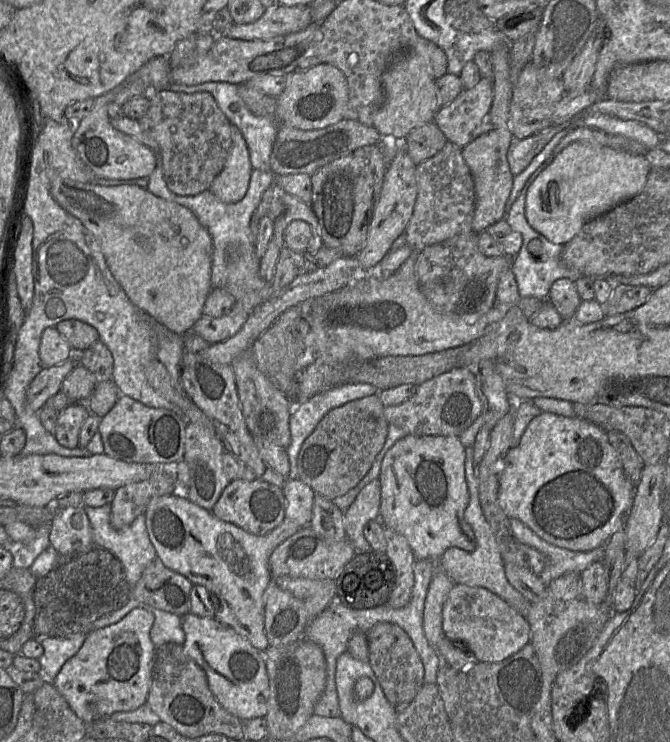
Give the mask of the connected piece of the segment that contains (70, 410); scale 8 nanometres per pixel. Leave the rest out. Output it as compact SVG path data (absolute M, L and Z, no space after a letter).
M75 403L58 413L55 438L63 447L79 446L79 434L84 421L91 414L86 403Z

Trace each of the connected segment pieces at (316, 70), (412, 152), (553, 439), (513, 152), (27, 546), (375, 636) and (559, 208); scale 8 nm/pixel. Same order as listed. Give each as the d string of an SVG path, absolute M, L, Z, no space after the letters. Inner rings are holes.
M318 64L306 70L295 70L286 76L283 92L276 97L278 119L302 130L322 129L343 119L348 102L345 75L332 64Z
M434 121L422 124L406 137L406 152L419 165L439 152L448 140Z
M541 412L533 418L525 429L519 444L506 453L499 474L499 504L510 519L518 519L546 542L570 551L587 552L605 545L618 530L624 529L626 518L632 508L636 487L626 476L622 461L609 443L608 434L599 426L579 417L565 417L549 412Z
M570 124L551 125L521 140L513 137L507 154L508 164L513 176L521 173L546 144Z
M50 524L34 527L36 536L30 541L9 541L1 545L13 556L13 567L30 569L35 559L50 546Z
M382 622L366 634L369 664L389 703L398 712L417 695L424 684L424 666L409 635L398 625Z
M597 141L575 142L559 153L530 186L525 205L528 223L550 242L565 245L588 221L637 196L643 190L651 168L645 155L617 150Z

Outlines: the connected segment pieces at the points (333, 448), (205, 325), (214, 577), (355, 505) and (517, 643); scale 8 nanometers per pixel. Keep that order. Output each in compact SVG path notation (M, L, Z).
M372 395L330 410L302 444L296 479L329 500L354 488L371 469L385 444L389 424L384 416L384 407L379 396Z
M235 304L225 316L213 318L202 315L191 330L209 344L223 342L233 337L242 328L249 313L241 305Z
M176 494L153 498L143 515L150 541L163 564L188 578L194 585L203 585L216 602L215 618L248 640L254 648L264 652L269 646L264 630L263 602L264 592L272 579L269 558L276 547L298 532L301 527L285 518L279 526L265 536L255 536L232 523L218 519L211 511Z
M379 478L368 483L357 495L347 511L342 512L347 539L356 553L373 551L364 536L364 526L380 518L381 483Z
M455 584L442 609L443 633L454 645L465 644L478 662L506 660L530 643L530 626L524 616L491 591Z

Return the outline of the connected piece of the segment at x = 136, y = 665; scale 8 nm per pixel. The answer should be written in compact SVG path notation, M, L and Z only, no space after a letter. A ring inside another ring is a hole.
M134 609L116 624L88 633L79 651L61 667L53 685L85 724L101 722L116 712L134 711L146 703L156 652L150 638L153 623L152 613Z

